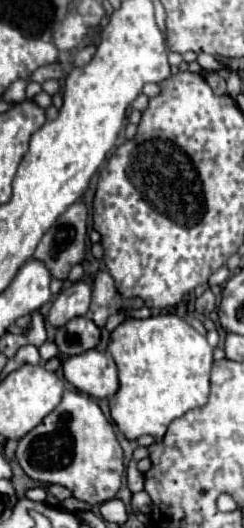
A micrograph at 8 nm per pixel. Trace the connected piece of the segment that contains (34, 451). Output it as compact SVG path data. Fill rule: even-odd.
M66 390L58 408L50 412L38 428L18 440L16 458L32 480L72 488L74 498L88 502L90 506L116 498L124 474L122 448L112 424L98 404L78 390Z

